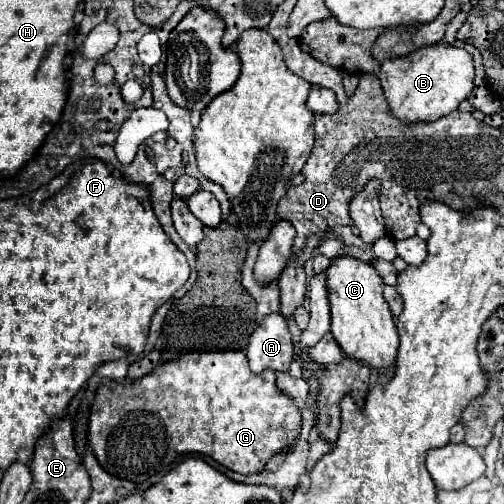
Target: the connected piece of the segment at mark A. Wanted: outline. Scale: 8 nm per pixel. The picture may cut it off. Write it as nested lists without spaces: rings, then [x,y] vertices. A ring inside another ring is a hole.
[[[280,312],[268,314],[252,332],[246,354],[254,374],[268,368],[286,372],[292,362],[292,334],[288,328],[288,318]]]

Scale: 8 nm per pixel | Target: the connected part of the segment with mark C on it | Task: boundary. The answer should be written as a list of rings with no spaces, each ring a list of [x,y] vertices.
[[[336,256],[330,260],[326,274],[328,302],[332,314],[330,332],[344,350],[346,356],[366,362],[374,374],[386,382],[394,368],[398,350],[398,332],[388,302],[384,300],[384,280],[370,262],[362,262],[354,256]]]

